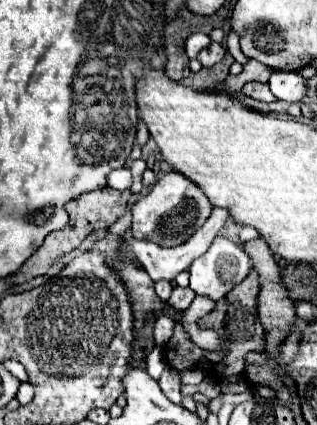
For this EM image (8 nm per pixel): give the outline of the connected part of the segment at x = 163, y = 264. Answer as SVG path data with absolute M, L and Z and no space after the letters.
M214 209L212 215L208 217L208 221L202 225L202 229L198 229L198 233L194 233L186 243L178 245L178 247L160 247L160 245L154 245L150 241L144 241L144 239L134 239L134 237L126 237L122 241L122 251L126 255L132 255L132 261L138 263L140 267L146 269L146 273L152 277L152 281L160 281L160 279L168 279L168 281L174 281L174 277L180 273L180 271L186 271L192 261L196 257L200 257L202 253L206 253L206 249L212 245L214 237L218 235L218 231L224 227L224 223L228 221L230 213L226 209Z

